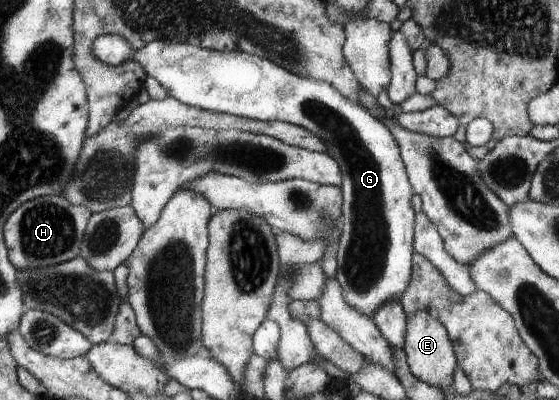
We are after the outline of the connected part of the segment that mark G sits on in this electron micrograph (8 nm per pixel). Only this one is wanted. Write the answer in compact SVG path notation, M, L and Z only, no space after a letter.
M103 35L93 41L95 57L107 65L119 65L124 60L133 59L141 64L147 76L158 81L167 96L197 109L231 114L245 119L262 122L287 122L309 129L325 145L331 157L341 168L343 185L343 205L341 205L341 239L337 247L337 271L335 280L343 289L343 297L355 311L372 318L375 311L389 299L401 301L401 295L409 287L414 252L414 221L416 213L411 207L414 191L409 183L399 145L391 131L375 119L362 105L347 101L335 87L325 81L311 77L299 77L283 67L277 67L269 59L261 59L248 53L219 53L211 49L201 49L186 43L167 44L153 41L133 51L119 35Z

